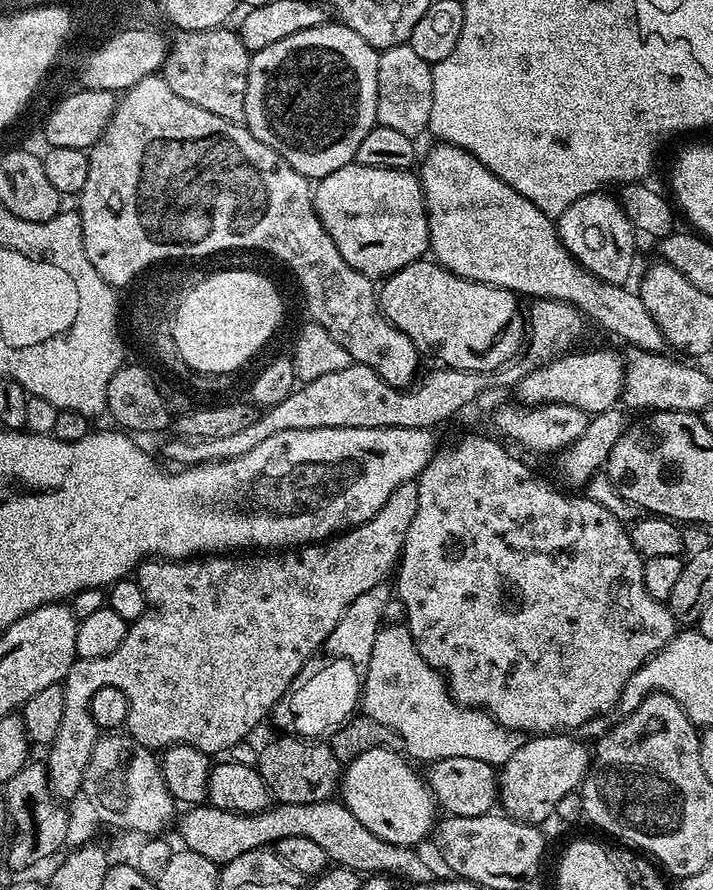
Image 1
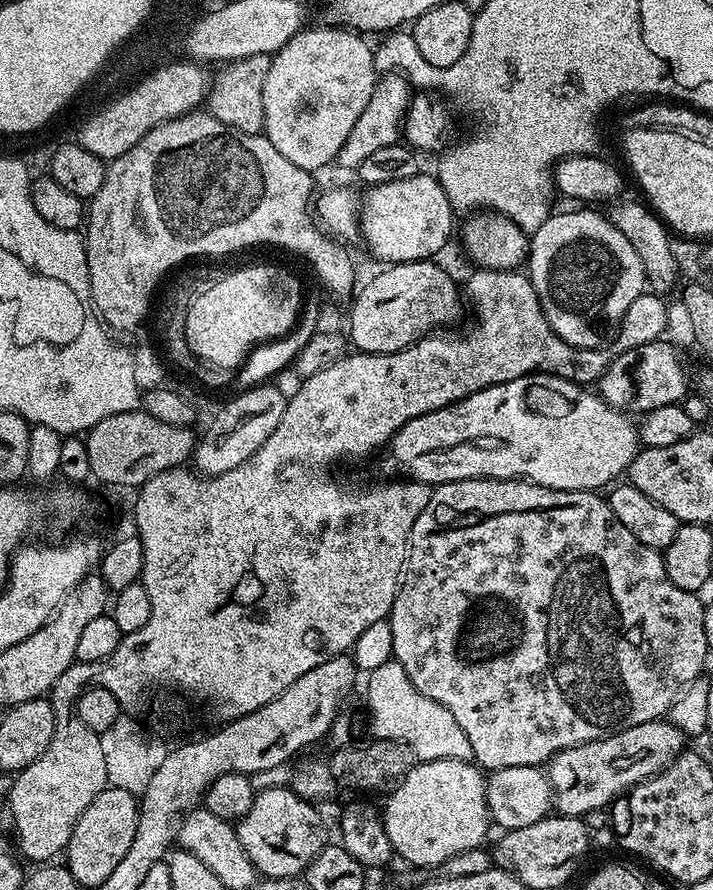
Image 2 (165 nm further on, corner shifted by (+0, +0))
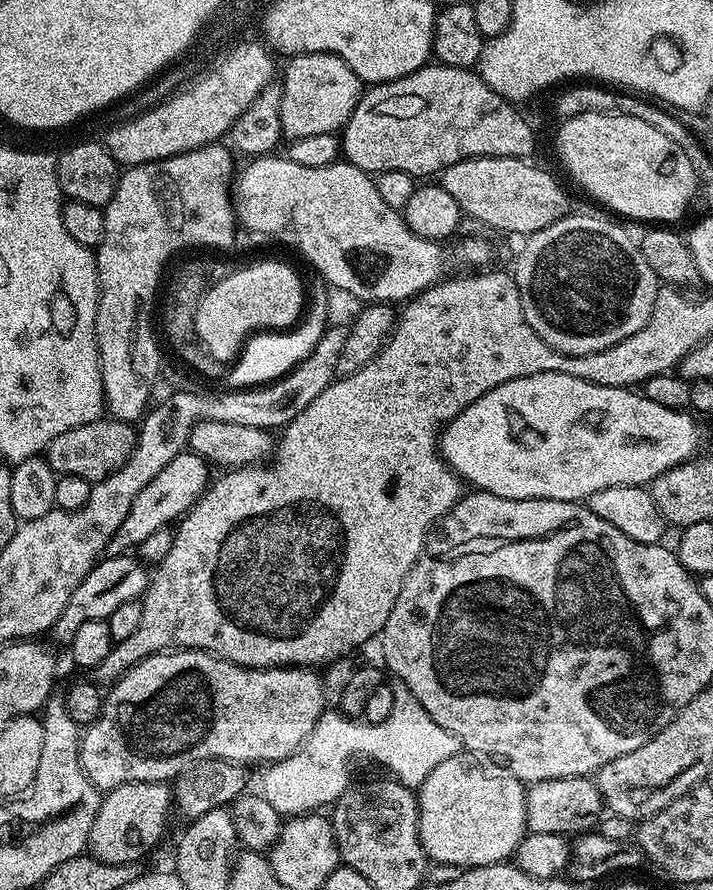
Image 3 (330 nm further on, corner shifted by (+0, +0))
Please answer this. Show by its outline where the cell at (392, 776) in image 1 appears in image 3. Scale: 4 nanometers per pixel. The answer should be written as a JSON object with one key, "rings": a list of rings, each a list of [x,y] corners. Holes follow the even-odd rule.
{"rings":[[[461,750],[446,758],[446,762],[434,766],[434,770],[430,770],[430,774],[420,783],[418,799],[420,841],[425,854],[429,861],[453,864],[456,870],[505,863],[529,831],[528,798],[524,781],[502,765],[479,756],[476,752]]]}

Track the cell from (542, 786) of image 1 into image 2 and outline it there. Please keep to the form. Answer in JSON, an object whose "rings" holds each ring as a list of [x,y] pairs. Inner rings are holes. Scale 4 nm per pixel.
{"rings":[[[661,718],[642,722],[642,726],[630,726],[601,740],[562,750],[546,765],[546,775],[552,783],[555,811],[561,816],[582,818],[590,810],[608,808],[613,800],[623,797],[635,784],[665,771],[685,751],[684,741],[685,734],[667,719]]]}

